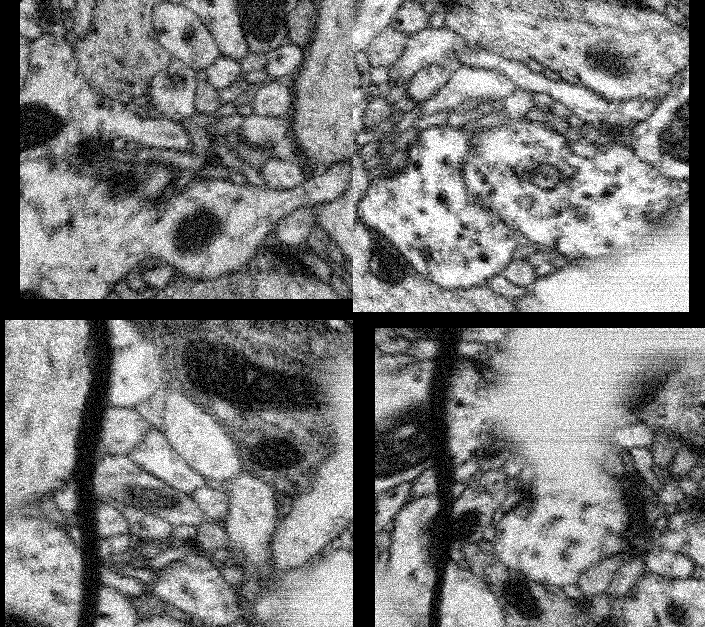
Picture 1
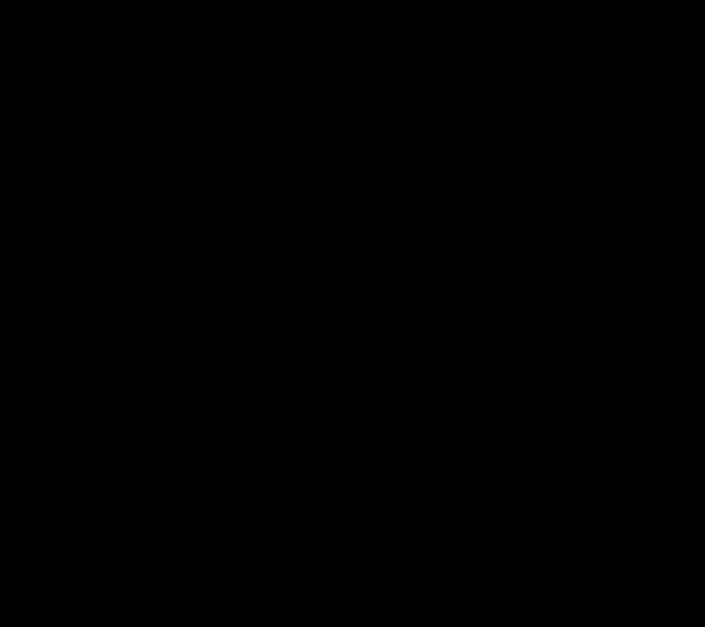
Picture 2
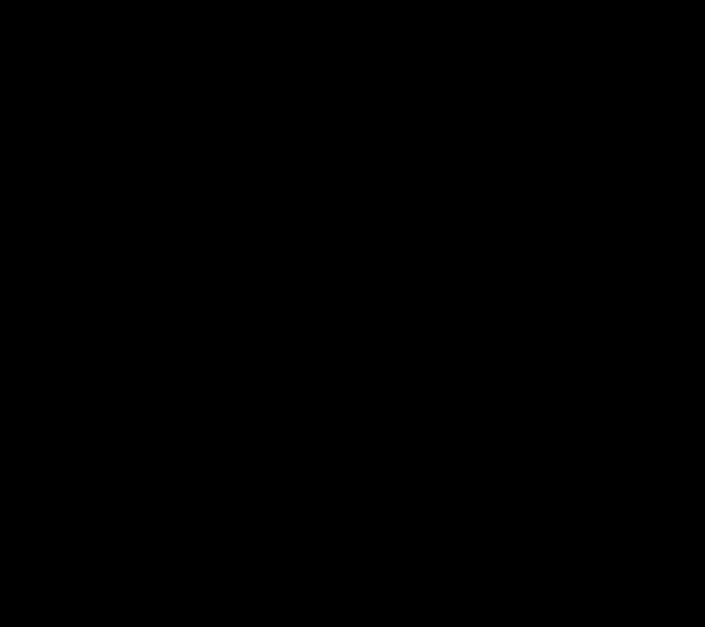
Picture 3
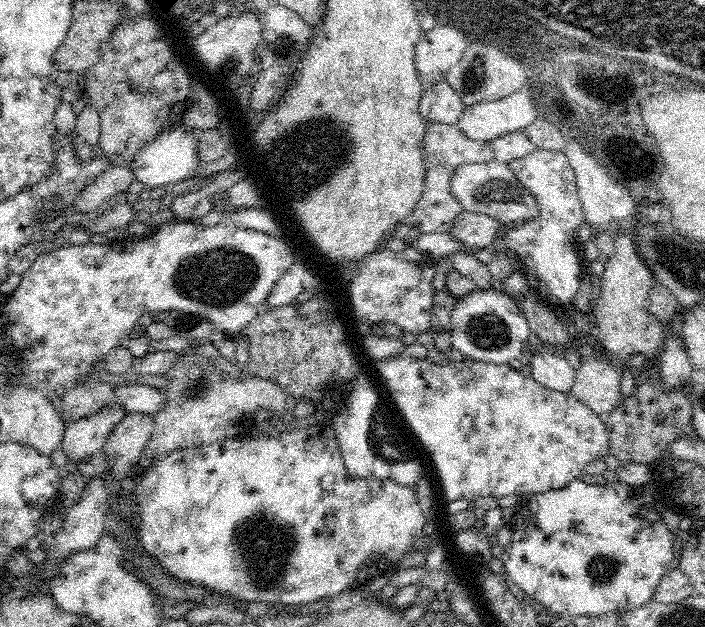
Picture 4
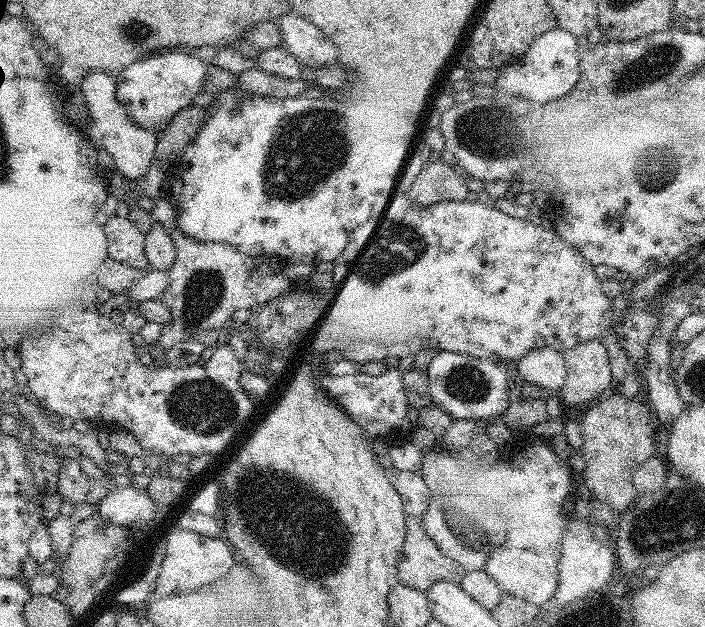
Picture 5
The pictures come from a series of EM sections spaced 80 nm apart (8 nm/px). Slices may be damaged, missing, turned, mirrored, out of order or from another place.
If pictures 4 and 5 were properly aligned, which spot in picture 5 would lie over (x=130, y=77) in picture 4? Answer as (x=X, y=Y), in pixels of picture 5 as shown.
(x=87, y=590)

